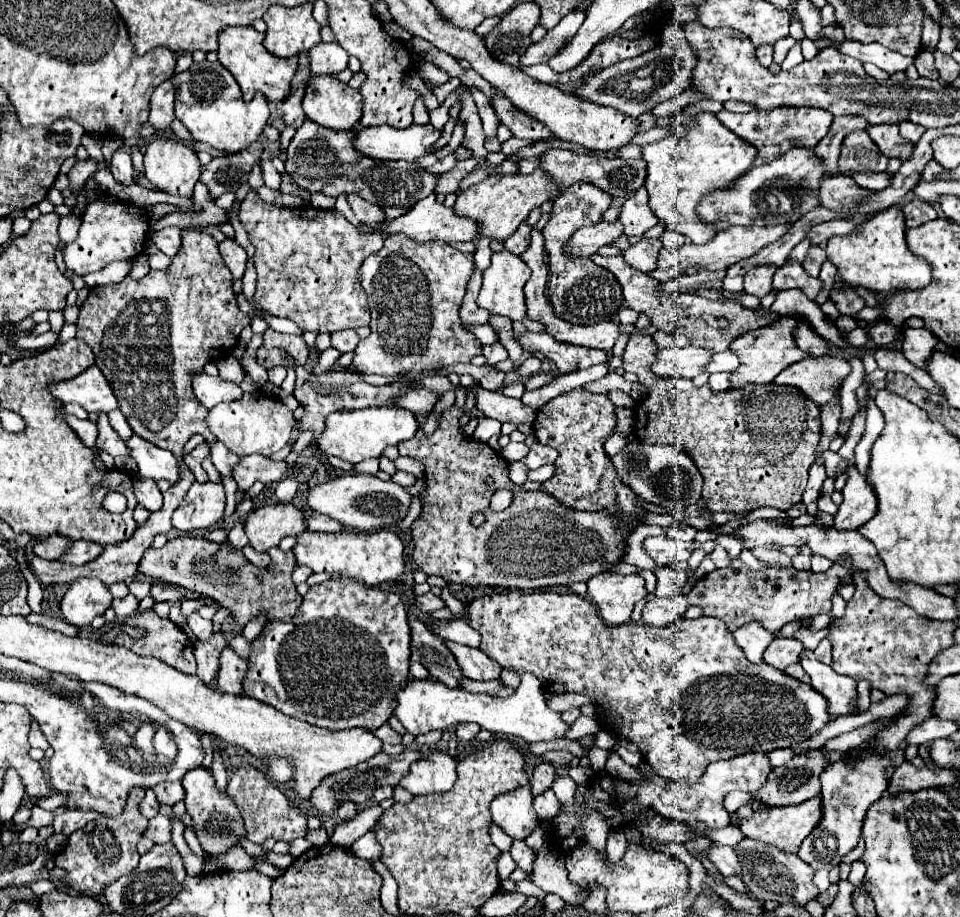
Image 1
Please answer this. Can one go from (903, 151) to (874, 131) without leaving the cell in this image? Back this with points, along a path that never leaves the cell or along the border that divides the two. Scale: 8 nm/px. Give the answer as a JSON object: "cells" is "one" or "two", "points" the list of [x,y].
{"cells":"one","points":[[891,151]]}

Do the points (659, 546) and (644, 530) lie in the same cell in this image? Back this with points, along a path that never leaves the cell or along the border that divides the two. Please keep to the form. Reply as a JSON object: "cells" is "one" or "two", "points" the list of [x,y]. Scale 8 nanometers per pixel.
{"cells":"two","points":[[660,566],[647,555],[647,552],[643,549],[643,541],[650,536],[665,536],[667,534]]}

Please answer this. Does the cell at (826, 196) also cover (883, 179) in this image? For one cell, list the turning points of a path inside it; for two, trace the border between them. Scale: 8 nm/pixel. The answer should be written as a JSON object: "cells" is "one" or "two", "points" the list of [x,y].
{"cells":"two","points":[[845,174],[847,177],[851,177],[851,179],[854,179],[855,183],[859,187],[874,192]]}

